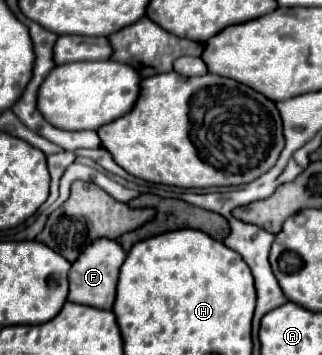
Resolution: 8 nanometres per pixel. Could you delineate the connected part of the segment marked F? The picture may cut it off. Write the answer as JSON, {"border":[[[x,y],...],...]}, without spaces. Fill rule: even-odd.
{"border":[[[110,239],[92,241],[84,249],[84,253],[72,263],[68,301],[82,303],[82,305],[92,305],[92,307],[98,307],[98,309],[112,309],[114,297],[116,297],[118,271],[122,267],[124,259],[126,259],[126,253],[116,241],[110,241]]]}

